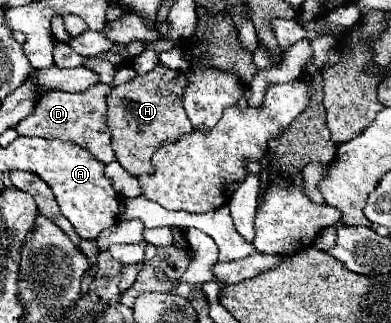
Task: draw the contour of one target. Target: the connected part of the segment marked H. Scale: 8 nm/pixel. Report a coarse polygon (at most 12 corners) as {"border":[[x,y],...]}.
{"border":[[156,64],[114,86],[108,128],[120,166],[152,174],[152,154],[192,126],[184,72]]}

